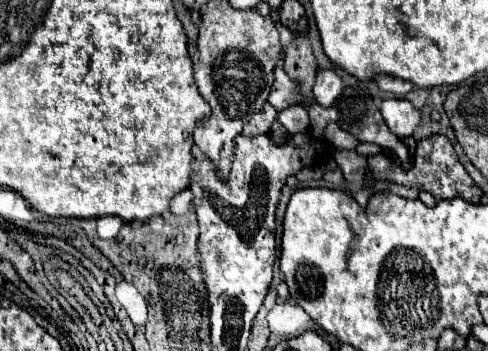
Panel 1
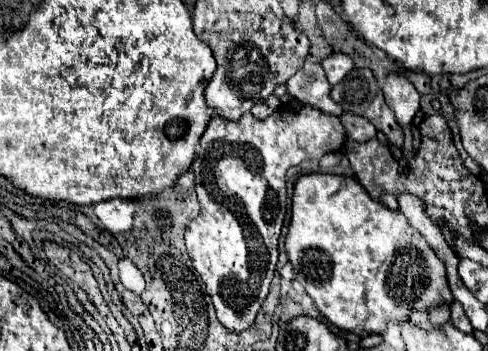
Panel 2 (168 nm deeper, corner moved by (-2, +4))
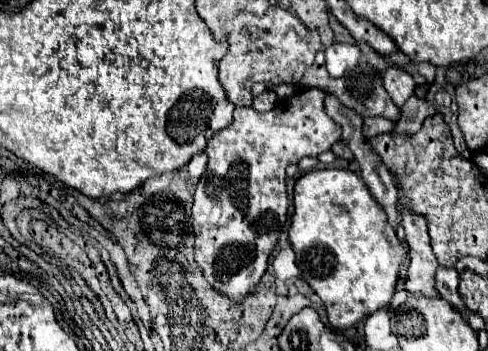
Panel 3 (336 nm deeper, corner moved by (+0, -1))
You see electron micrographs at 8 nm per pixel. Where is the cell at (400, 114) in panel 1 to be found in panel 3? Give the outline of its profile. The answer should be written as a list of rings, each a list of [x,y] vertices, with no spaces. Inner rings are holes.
[[[388,67],[384,71],[384,87],[388,91],[388,95],[392,97],[392,101],[402,107],[404,101],[414,93],[416,89],[416,83],[412,79],[410,73],[406,73],[404,69],[398,69],[398,67]]]

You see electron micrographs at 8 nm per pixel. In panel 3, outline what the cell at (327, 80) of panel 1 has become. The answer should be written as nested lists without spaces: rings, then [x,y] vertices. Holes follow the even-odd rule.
[[[332,43],[326,49],[326,67],[332,77],[342,77],[342,73],[350,67],[356,67],[362,53],[358,45],[348,43]]]

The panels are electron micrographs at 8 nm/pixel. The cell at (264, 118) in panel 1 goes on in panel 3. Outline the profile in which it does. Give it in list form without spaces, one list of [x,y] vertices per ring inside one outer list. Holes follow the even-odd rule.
[[[266,89],[266,91],[262,91],[260,95],[254,97],[254,107],[256,107],[256,111],[260,109],[260,111],[264,113],[264,111],[274,109],[274,107],[276,107],[276,101],[278,101],[276,93],[274,93],[272,89]]]

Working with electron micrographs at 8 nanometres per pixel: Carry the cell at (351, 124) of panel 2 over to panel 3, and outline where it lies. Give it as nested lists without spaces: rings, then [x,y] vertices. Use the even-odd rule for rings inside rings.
[[[364,117],[364,135],[368,139],[376,137],[378,133],[390,133],[394,131],[396,123],[390,121],[390,119],[384,119],[384,117]]]

